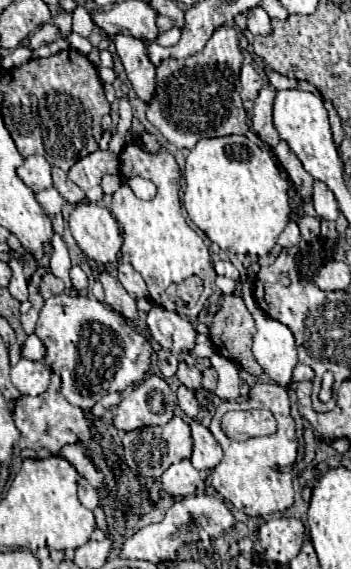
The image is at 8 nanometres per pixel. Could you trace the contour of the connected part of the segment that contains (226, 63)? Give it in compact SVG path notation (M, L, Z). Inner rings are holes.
M222 25L210 37L210 47L204 47L188 59L166 59L160 63L154 97L148 103L148 121L178 149L192 149L200 139L246 135L254 143L264 145L260 137L250 131L248 117L240 99L240 67L242 51L238 47L238 33Z

